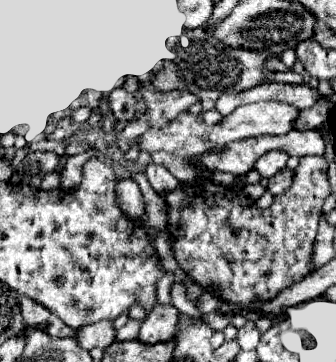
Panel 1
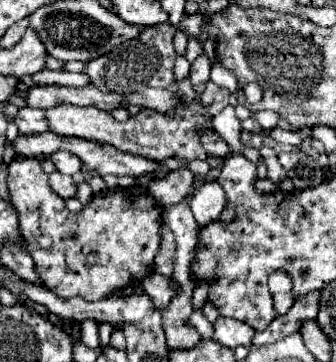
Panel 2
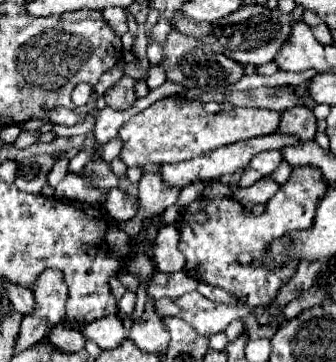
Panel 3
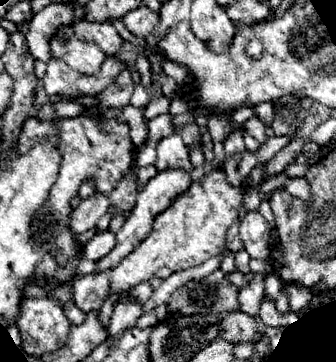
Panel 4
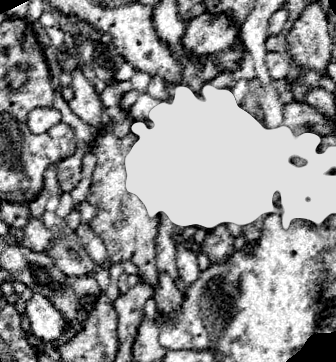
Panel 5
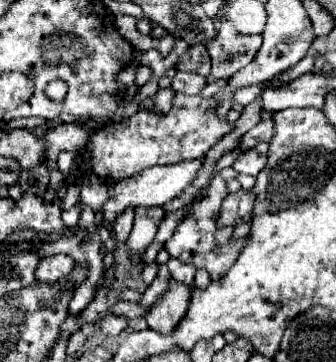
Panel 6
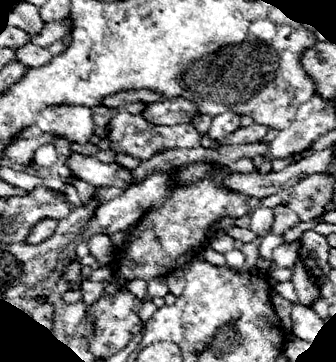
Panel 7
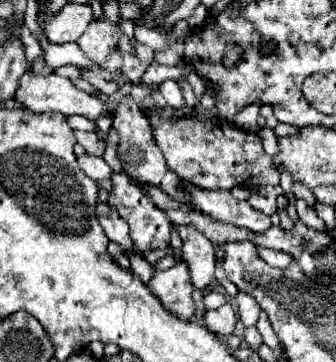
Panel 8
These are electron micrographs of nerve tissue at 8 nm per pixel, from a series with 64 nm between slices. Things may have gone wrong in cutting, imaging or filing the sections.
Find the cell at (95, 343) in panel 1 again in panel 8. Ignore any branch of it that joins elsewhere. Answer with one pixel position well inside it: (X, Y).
(222, 321)

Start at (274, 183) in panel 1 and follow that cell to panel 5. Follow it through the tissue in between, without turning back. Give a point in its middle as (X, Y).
(218, 244)

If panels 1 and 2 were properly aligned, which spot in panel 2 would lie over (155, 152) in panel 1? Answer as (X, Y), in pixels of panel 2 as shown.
(180, 152)

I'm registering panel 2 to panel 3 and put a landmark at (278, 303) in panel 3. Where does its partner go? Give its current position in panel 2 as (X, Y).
(57, 303)

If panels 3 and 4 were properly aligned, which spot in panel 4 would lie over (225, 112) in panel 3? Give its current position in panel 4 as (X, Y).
(155, 270)

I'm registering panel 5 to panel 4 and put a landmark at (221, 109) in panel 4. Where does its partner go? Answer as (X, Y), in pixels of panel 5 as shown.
(162, 92)

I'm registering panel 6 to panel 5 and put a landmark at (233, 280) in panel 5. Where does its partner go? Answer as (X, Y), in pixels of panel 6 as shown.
(286, 197)

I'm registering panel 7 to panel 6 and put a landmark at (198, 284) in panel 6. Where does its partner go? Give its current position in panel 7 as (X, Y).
(96, 100)

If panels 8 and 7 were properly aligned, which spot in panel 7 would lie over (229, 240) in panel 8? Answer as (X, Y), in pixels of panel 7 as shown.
(84, 202)

